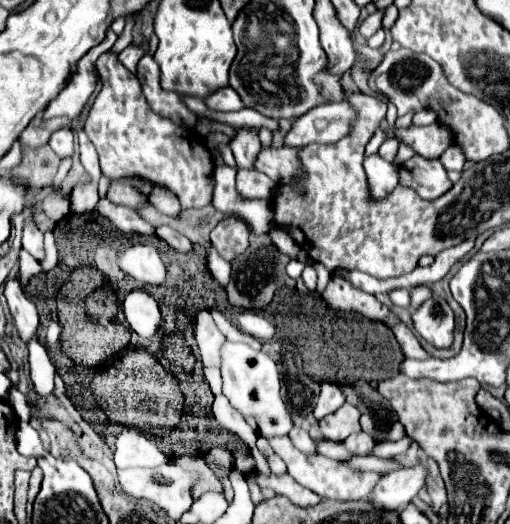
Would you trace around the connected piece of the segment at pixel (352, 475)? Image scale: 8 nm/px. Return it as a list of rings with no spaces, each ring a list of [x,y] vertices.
[[[280,434],[280,436],[260,436],[270,442],[270,446],[274,448],[274,452],[286,462],[288,466],[288,474],[304,488],[316,492],[320,498],[328,498],[328,500],[340,500],[340,502],[348,502],[348,500],[366,500],[368,492],[372,490],[372,484],[378,482],[380,474],[378,472],[358,472],[352,466],[348,466],[348,462],[340,462],[340,460],[330,460],[321,454],[312,455],[300,452],[298,448],[294,448],[288,434]]]

